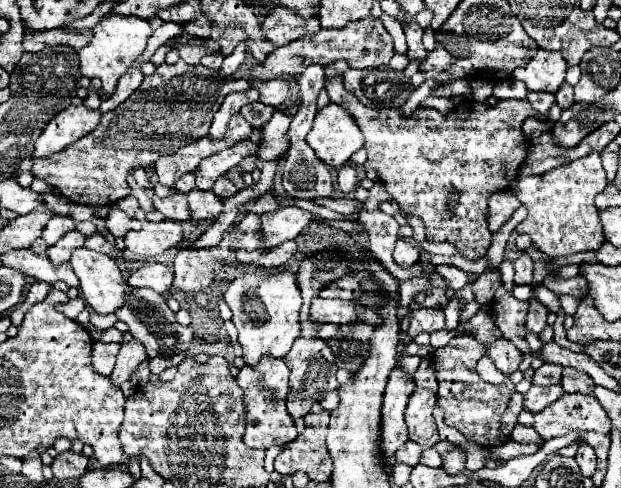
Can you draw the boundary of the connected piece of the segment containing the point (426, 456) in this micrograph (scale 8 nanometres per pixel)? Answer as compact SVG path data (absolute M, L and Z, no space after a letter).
M433 448L427 449L422 453L420 463L432 468L441 467L441 455Z

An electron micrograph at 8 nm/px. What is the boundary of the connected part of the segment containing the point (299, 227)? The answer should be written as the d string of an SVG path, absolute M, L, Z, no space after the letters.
M281 207L271 213L263 213L261 231L265 235L265 249L277 247L295 239L309 223L313 215L301 207Z

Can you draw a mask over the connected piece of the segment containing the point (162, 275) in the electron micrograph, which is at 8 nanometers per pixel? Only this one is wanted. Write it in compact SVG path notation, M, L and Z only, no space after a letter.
M147 263L139 269L135 269L127 283L131 287L149 287L155 293L167 293L167 287L171 287L173 283L173 269L169 265L163 263Z

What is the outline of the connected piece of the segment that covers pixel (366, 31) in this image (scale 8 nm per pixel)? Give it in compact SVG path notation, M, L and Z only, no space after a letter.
M369 15L369 19L363 19L359 23L349 23L343 27L343 31L331 31L331 29L321 29L317 35L305 35L301 39L295 39L283 47L277 47L271 51L265 61L259 61L257 65L251 67L251 77L253 81L269 81L269 79L279 79L279 77L293 77L299 75L305 67L311 63L317 65L329 65L333 61L345 59L349 61L351 69L367 69L367 67L383 67L389 65L389 59L393 57L393 41L391 35L385 31L381 19Z

